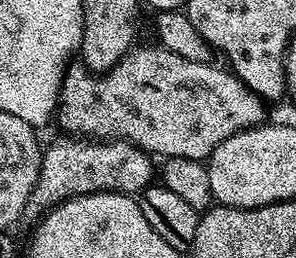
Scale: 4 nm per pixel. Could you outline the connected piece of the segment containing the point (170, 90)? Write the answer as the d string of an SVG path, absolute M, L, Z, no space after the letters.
M151 44L152 46L140 46L128 51L122 60L118 60L118 64L114 64L114 68L110 68L105 74L93 74L88 67L83 64L69 65L64 72L64 83L60 86L60 100L58 103L58 122L60 118L60 126L64 129L63 133L68 136L83 136L89 140L119 140L122 142L132 142L140 150L144 150L150 155L165 158L199 158L206 160L214 152L214 148L218 148L218 144L222 144L222 140L226 140L230 136L234 136L239 130L248 130L252 126L259 126L265 121L264 106L265 99L259 98L254 91L242 84L242 80L237 78L235 74L227 69L219 70L218 67L212 66L208 62L195 62L194 60L186 60L186 56L178 56L174 52L165 50L159 44Z

